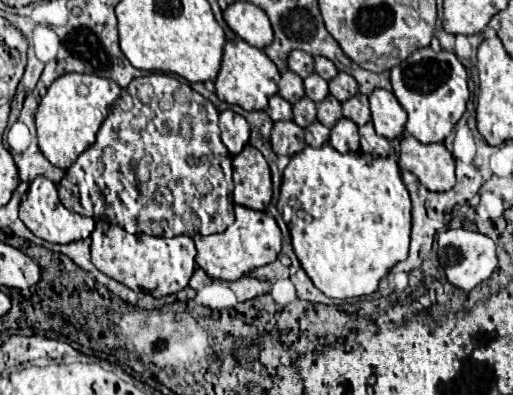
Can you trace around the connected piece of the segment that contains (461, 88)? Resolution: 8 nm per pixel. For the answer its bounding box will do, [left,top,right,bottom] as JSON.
[390,46,468,144]

